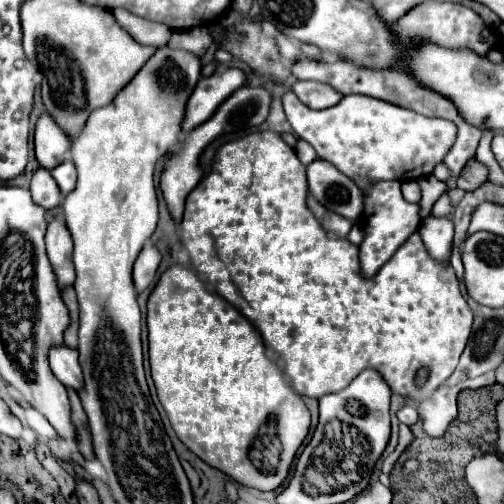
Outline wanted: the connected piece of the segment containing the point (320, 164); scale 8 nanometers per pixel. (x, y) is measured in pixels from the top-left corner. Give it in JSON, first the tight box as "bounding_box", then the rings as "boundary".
{"bounding_box":[307,158,363,222],"boundary":[[[317,158],[307,166],[307,184],[315,200],[331,212],[357,222],[363,212],[363,194],[357,184],[327,160]]]}

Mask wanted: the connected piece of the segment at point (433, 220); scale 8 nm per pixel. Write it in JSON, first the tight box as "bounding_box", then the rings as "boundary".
{"bounding_box":[419,216,453,260],"boundary":[[[427,216],[419,228],[419,234],[433,258],[437,260],[449,258],[449,248],[453,240],[451,216]]]}

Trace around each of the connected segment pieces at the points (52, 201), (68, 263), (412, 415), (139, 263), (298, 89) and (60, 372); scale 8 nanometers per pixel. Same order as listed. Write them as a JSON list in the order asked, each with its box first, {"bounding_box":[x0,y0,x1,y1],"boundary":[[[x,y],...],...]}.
[{"bounding_box":[31,168,61,210],"boundary":[[[39,168],[33,178],[31,178],[31,196],[33,200],[47,208],[47,210],[53,210],[61,204],[61,190],[57,188],[57,182],[53,180],[51,172],[47,168]]]},{"bounding_box":[45,218,75,288],"boundary":[[[53,218],[49,222],[47,234],[45,234],[45,242],[47,242],[49,262],[51,262],[53,272],[57,276],[59,288],[71,286],[73,280],[75,280],[73,260],[71,260],[73,240],[71,240],[69,230],[67,230],[67,226],[65,226],[65,222],[61,218]]]},{"bounding_box":[397,404,417,426],"boundary":[[[405,404],[405,408],[401,408],[401,410],[397,412],[397,418],[399,418],[403,424],[413,426],[413,424],[417,422],[417,410],[415,410],[411,404]]]},{"bounding_box":[133,242,161,292],"boundary":[[[147,242],[143,246],[143,250],[139,252],[139,256],[135,260],[135,266],[133,266],[133,282],[135,282],[137,292],[141,292],[149,286],[149,282],[153,280],[153,276],[157,272],[159,262],[161,262],[159,250],[151,242]]]},{"bounding_box":[291,80,343,110],"boundary":[[[297,80],[291,88],[295,92],[295,96],[309,108],[313,110],[323,110],[323,108],[331,108],[335,106],[343,94],[339,94],[337,90],[333,90],[327,84],[321,82],[305,82],[305,80]]]},{"bounding_box":[49,344,83,390],"boundary":[[[59,344],[57,348],[49,350],[49,366],[65,386],[71,386],[75,390],[83,386],[83,374],[77,362],[77,350],[69,348],[67,344]]]}]

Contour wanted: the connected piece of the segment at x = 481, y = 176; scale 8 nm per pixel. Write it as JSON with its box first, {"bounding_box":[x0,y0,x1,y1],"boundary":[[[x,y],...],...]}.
{"bounding_box":[459,158,487,190],"boundary":[[[471,158],[467,164],[465,164],[465,168],[463,168],[463,172],[461,172],[461,176],[459,176],[459,188],[461,190],[475,190],[475,188],[479,188],[483,182],[487,182],[487,168],[477,160],[477,158]]]}

